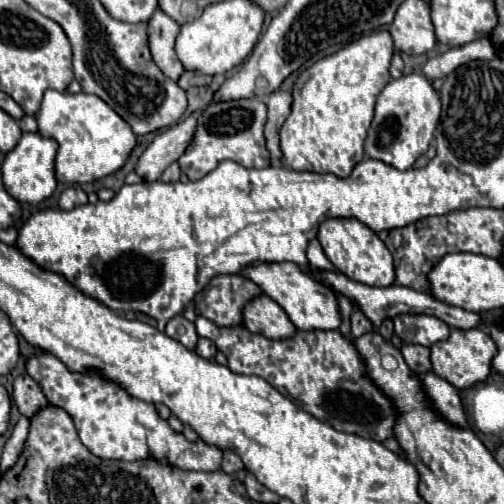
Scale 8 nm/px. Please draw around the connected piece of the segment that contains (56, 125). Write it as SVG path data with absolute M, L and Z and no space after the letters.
M46 91L36 119L38 133L56 139L60 145L56 155L56 179L62 183L92 183L112 175L124 167L136 147L132 127L96 95Z

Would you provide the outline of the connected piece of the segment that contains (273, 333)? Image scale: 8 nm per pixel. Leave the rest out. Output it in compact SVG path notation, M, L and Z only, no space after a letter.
M268 295L246 305L244 327L248 327L248 331L268 335L268 339L284 339L284 335L292 335L292 331L296 331L286 311Z

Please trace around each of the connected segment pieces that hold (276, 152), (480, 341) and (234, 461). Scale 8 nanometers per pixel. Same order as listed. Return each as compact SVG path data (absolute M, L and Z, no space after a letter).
M274 91L268 99L268 123L266 123L266 147L274 159L274 163L280 159L280 149L278 149L278 131L288 119L292 111L292 93L290 91Z
M452 329L450 337L446 341L434 343L430 347L430 351L432 351L432 355L430 355L432 371L438 377L452 383L456 389L468 389L468 387L474 387L474 383L486 381L486 377L490 375L492 359L496 355L496 343L482 329L468 329L468 331Z
M224 451L224 457L222 457L222 471L226 473L236 473L238 469L242 469L242 459L234 453L234 451Z

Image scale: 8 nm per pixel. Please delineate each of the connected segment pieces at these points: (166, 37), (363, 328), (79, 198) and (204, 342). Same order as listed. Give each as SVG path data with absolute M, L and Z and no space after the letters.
M156 11L148 21L148 45L154 63L172 81L178 81L178 77L186 71L174 51L176 31L180 31L180 25L172 17L164 15L164 11Z
M354 307L354 313L352 313L350 321L352 321L352 333L350 333L352 341L356 341L356 339L360 339L364 333L372 331L370 321L368 321L368 319L362 315L362 311L360 311L360 309L356 309L356 307Z
M70 187L60 197L60 209L72 209L72 207L84 205L84 203L88 203L88 199L80 187Z
M200 339L200 341L198 341L198 347L196 347L196 353L198 353L200 357L204 357L204 359L214 359L216 347L214 347L214 343L212 343L210 339Z

